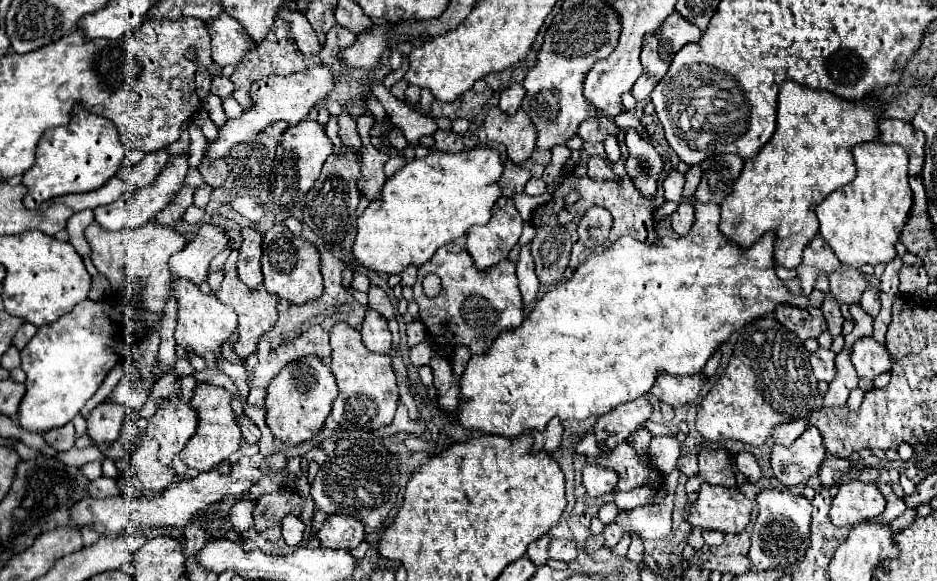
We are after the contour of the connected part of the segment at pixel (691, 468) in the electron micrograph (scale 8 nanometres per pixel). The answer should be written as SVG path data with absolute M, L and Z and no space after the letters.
M696 454L680 456L678 466L680 466L680 470L682 470L686 476L696 476L696 474L698 474L698 460L696 460Z

